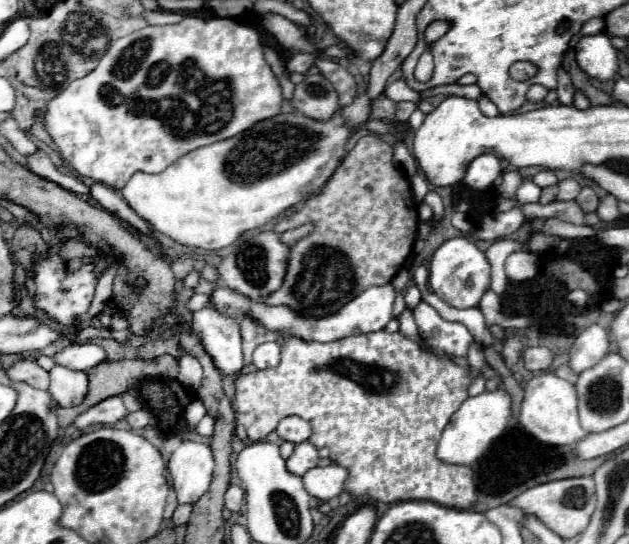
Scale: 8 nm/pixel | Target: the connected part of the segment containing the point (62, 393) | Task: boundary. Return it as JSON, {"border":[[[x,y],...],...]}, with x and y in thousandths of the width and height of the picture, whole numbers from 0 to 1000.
{"border":[[[87,671],[81,682],[78,722],[94,741],[94,748],[129,744],[141,722],[141,693],[135,682],[119,682],[110,675]]]}

